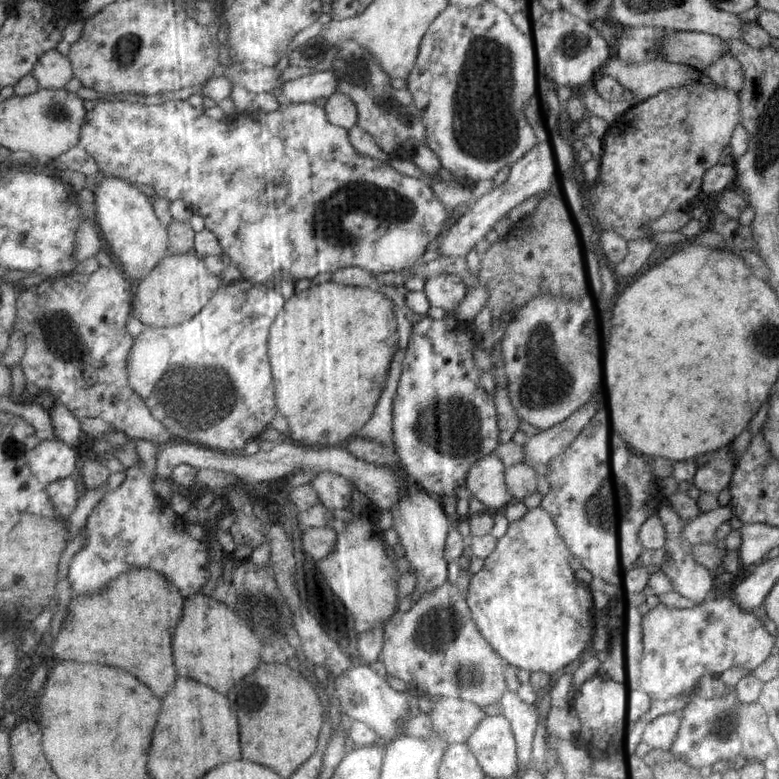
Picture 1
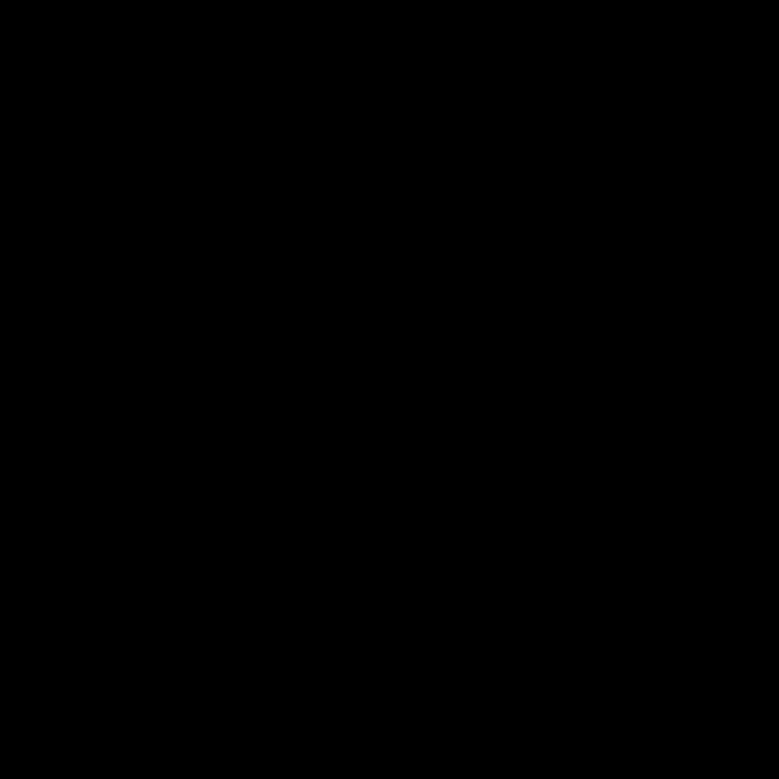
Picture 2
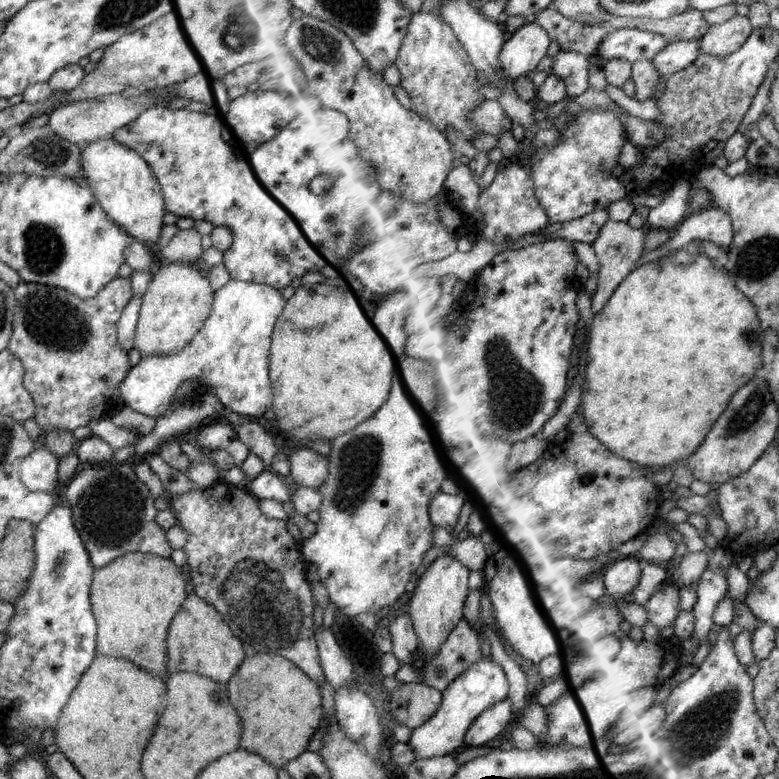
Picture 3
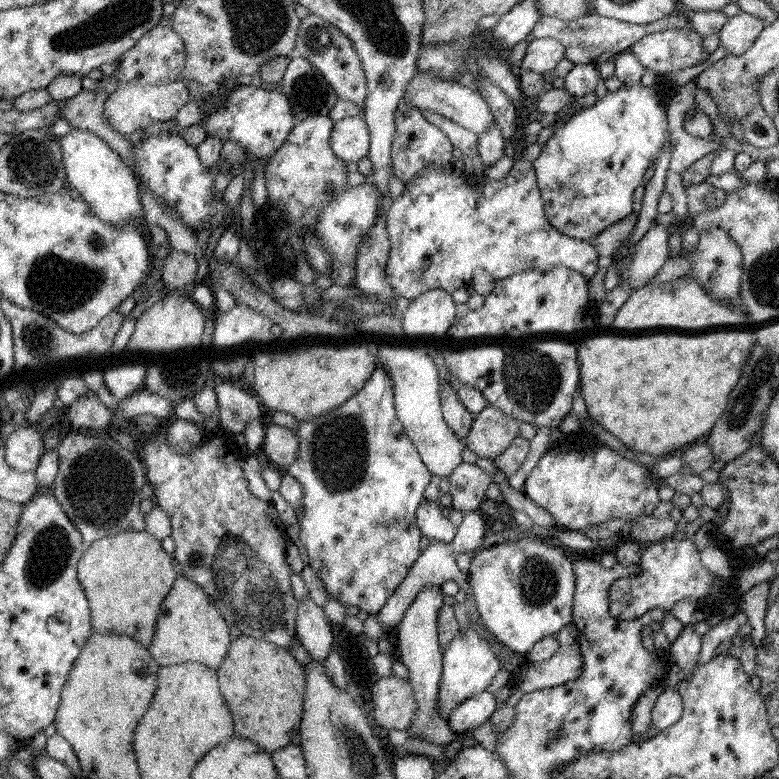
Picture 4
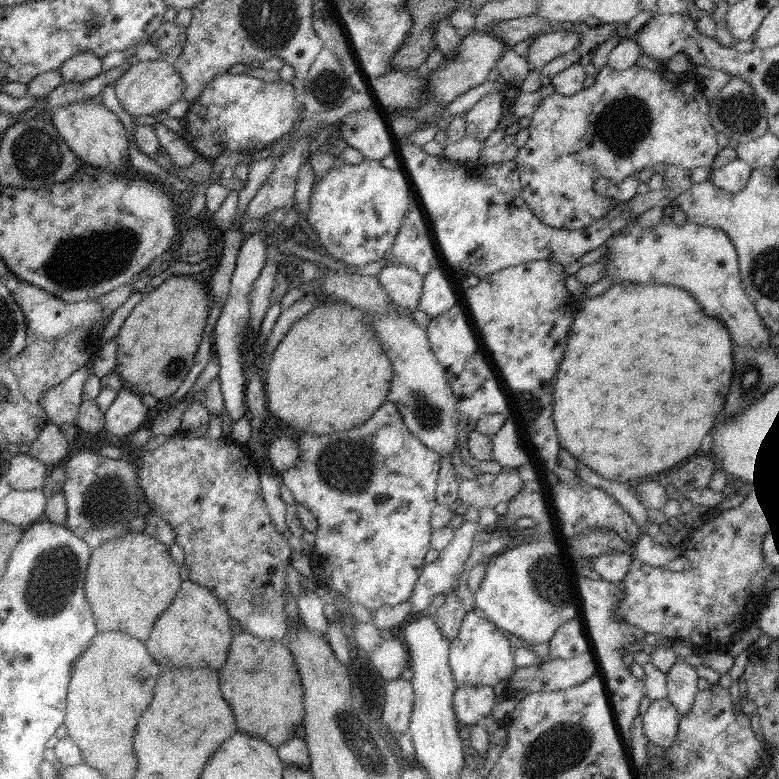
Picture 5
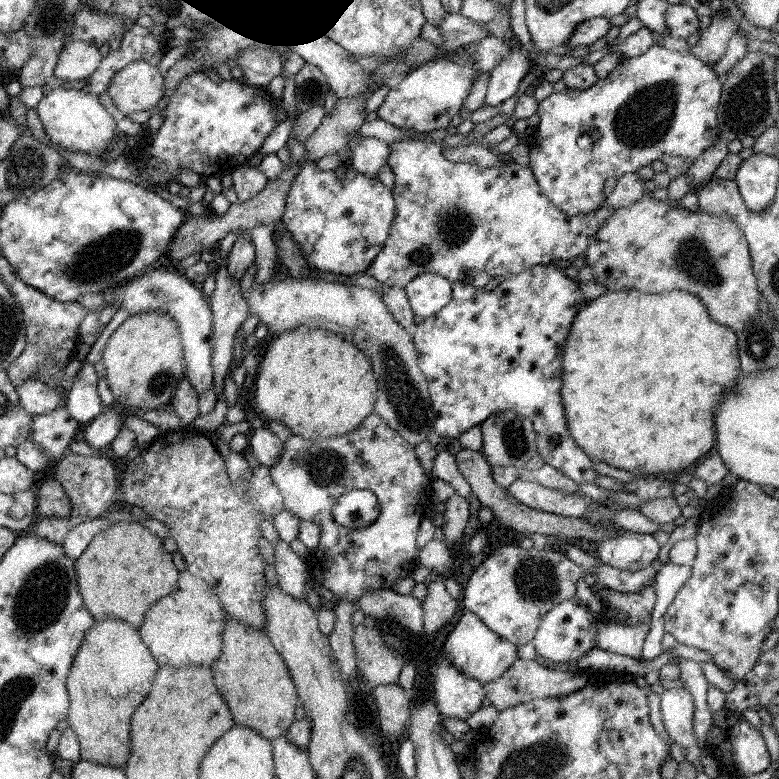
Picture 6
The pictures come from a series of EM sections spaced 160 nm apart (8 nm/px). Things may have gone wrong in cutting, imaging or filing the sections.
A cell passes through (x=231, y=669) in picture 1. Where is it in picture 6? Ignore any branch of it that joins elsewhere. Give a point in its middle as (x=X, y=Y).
(x=186, y=629)

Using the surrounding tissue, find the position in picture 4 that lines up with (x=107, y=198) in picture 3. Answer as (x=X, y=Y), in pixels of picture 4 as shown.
(x=99, y=213)

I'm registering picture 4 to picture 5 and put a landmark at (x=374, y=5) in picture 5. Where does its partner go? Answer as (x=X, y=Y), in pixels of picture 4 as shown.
(x=387, y=3)

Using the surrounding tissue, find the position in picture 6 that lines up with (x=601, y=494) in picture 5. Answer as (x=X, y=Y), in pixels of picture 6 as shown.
(x=621, y=487)

